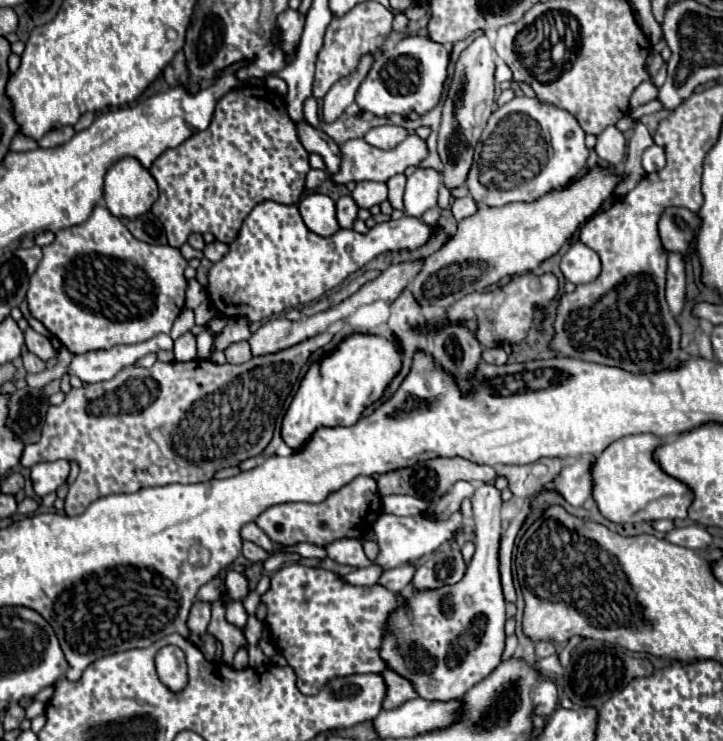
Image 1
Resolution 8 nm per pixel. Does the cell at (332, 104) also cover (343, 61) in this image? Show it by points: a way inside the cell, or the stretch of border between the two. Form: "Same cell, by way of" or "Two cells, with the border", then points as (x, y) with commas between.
Two cells, with the border (320, 101), (338, 80), (347, 78), (358, 69), (360, 60), (364, 56), (376, 56)

